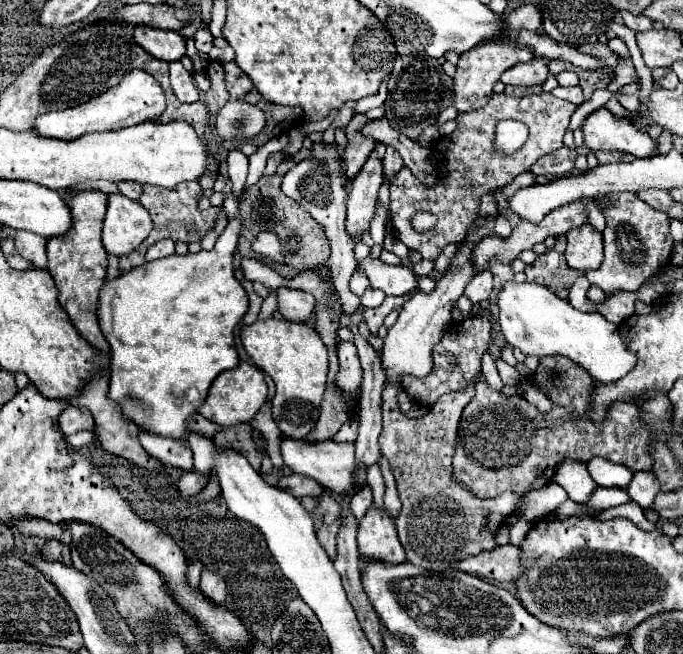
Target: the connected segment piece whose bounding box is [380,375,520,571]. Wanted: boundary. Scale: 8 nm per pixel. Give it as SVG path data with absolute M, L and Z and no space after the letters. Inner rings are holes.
M478 375L464 391L448 393L442 395L432 407L430 413L426 413L420 419L408 419L398 406L397 396L401 388L396 385L388 385L382 393L382 417L384 417L384 427L380 433L380 447L382 455L388 459L390 469L396 477L400 501L402 501L402 513L396 519L396 531L400 537L400 543L406 551L406 557L412 565L418 565L422 569L430 571L446 571L454 567L458 561L478 555L482 551L490 551L496 547L494 535L496 529L502 525L502 521L514 511L520 495L506 491L500 497L494 499L480 499L472 495L472 491L464 489L458 481L454 481L452 458L456 449L456 435L458 435L458 425L460 425L460 415L462 409L472 401L474 395L474 385L480 381L482 375Z

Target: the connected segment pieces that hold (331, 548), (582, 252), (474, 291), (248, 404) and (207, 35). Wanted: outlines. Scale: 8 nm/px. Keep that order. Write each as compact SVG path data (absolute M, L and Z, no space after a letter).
M334 521L332 525L320 525L318 529L318 541L326 549L330 559L336 559L336 535L340 529L340 521Z
M582 225L566 233L566 263L572 269L588 271L602 265L602 235L592 225Z
M488 267L488 271L482 271L472 279L472 283L466 287L464 293L472 299L472 303L486 301L492 293L492 271L490 271L490 267Z
M242 361L238 367L220 373L214 379L214 383L208 391L208 397L204 399L204 405L198 407L198 413L202 417L206 417L208 421L214 421L222 427L230 427L236 423L248 423L256 415L256 411L262 407L262 403L266 401L266 395L268 395L268 387L266 387L262 371L258 371L254 365Z
M200 29L200 31L194 35L194 43L196 43L196 49L198 49L200 53L208 53L208 51L212 49L212 41L214 41L214 37L212 37L212 33L210 33L208 29Z

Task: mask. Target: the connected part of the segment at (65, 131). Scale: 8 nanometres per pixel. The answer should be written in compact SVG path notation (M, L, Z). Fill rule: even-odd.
M132 69L122 77L122 81L116 87L104 91L102 95L98 95L78 107L66 109L66 111L52 111L52 113L40 115L36 119L34 133L44 135L44 137L72 141L86 133L116 131L116 129L144 123L144 121L156 121L164 113L164 109L166 109L166 97L164 97L160 83L150 73L146 73L142 69Z

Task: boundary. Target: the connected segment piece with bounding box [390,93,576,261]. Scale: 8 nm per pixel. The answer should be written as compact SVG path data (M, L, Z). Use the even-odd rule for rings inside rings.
M494 93L488 105L482 109L460 113L456 117L458 129L450 137L442 137L434 149L446 159L448 175L436 183L436 187L424 187L408 167L402 167L402 171L396 175L396 179L390 185L390 219L398 231L400 241L418 253L422 253L424 259L436 259L442 247L448 243L460 243L466 237L468 227L478 219L480 215L480 195L494 193L496 189L506 187L516 175L528 171L536 159L540 159L546 153L556 151L556 147L562 147L564 131L568 129L570 117L576 111L576 105L556 99L550 93L540 95L524 95L524 97L512 97L506 93ZM504 119L518 119L530 127L528 141L520 151L514 155L500 155L494 151L494 129L496 123ZM414 211L426 211L438 217L438 225L428 233L418 233L412 229L410 219Z

